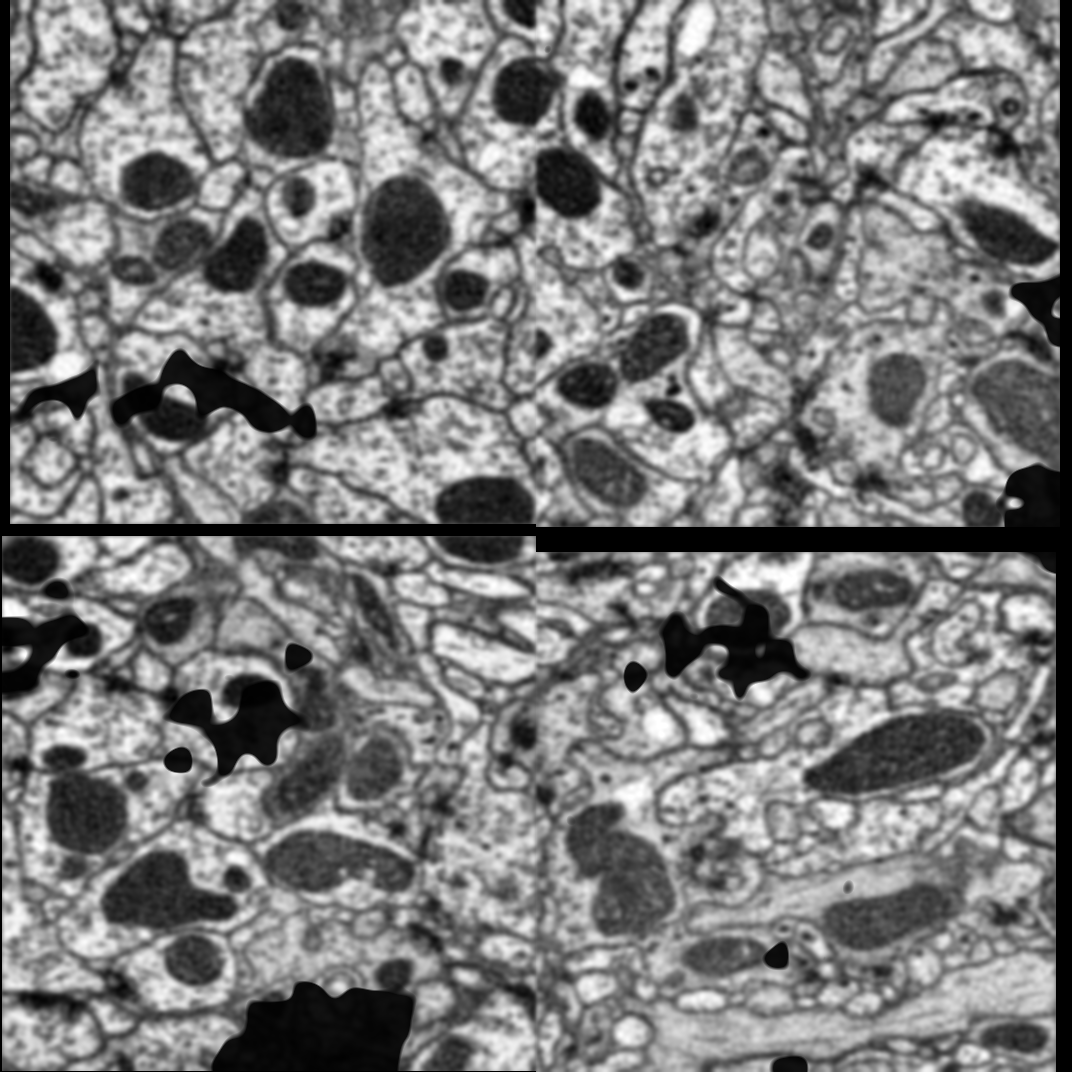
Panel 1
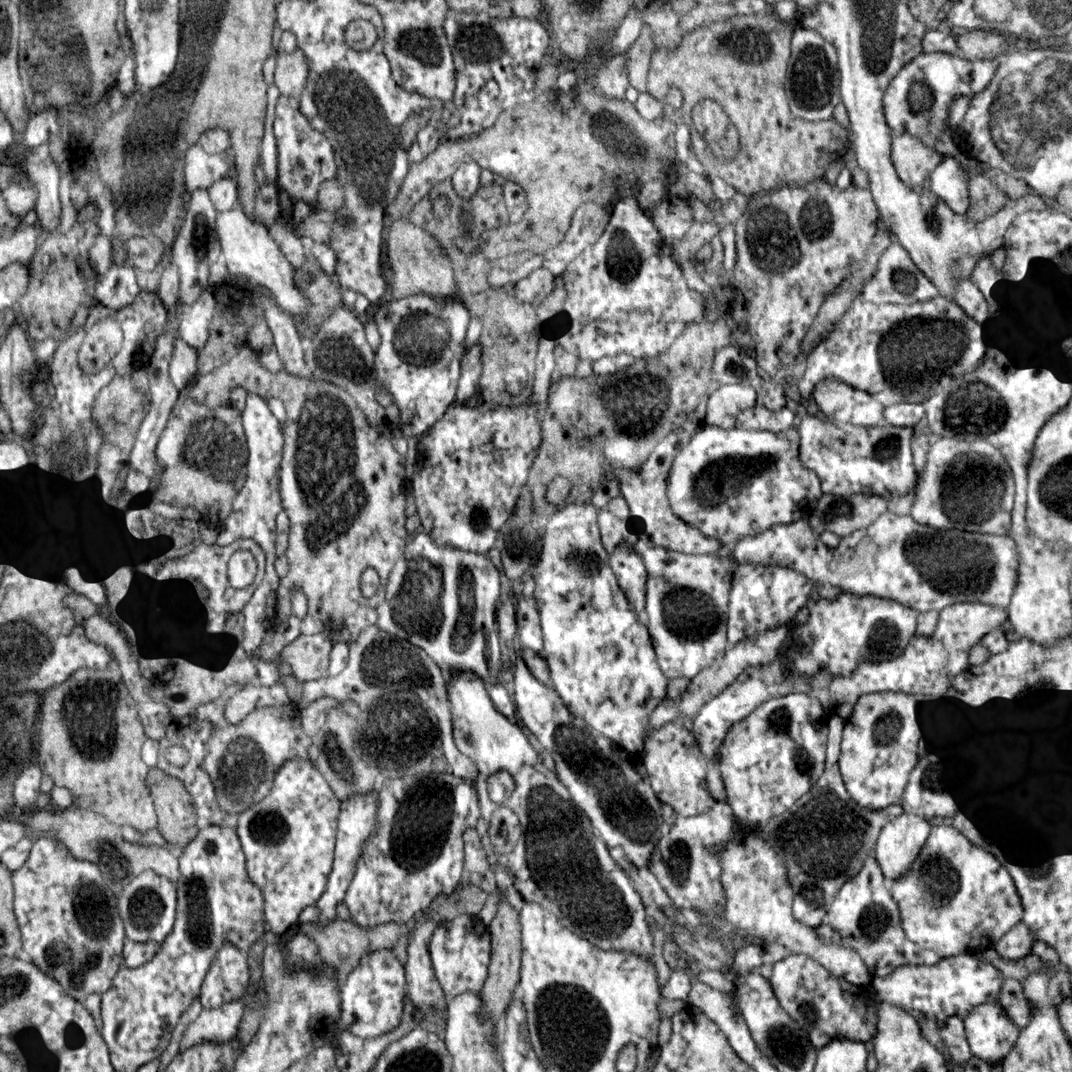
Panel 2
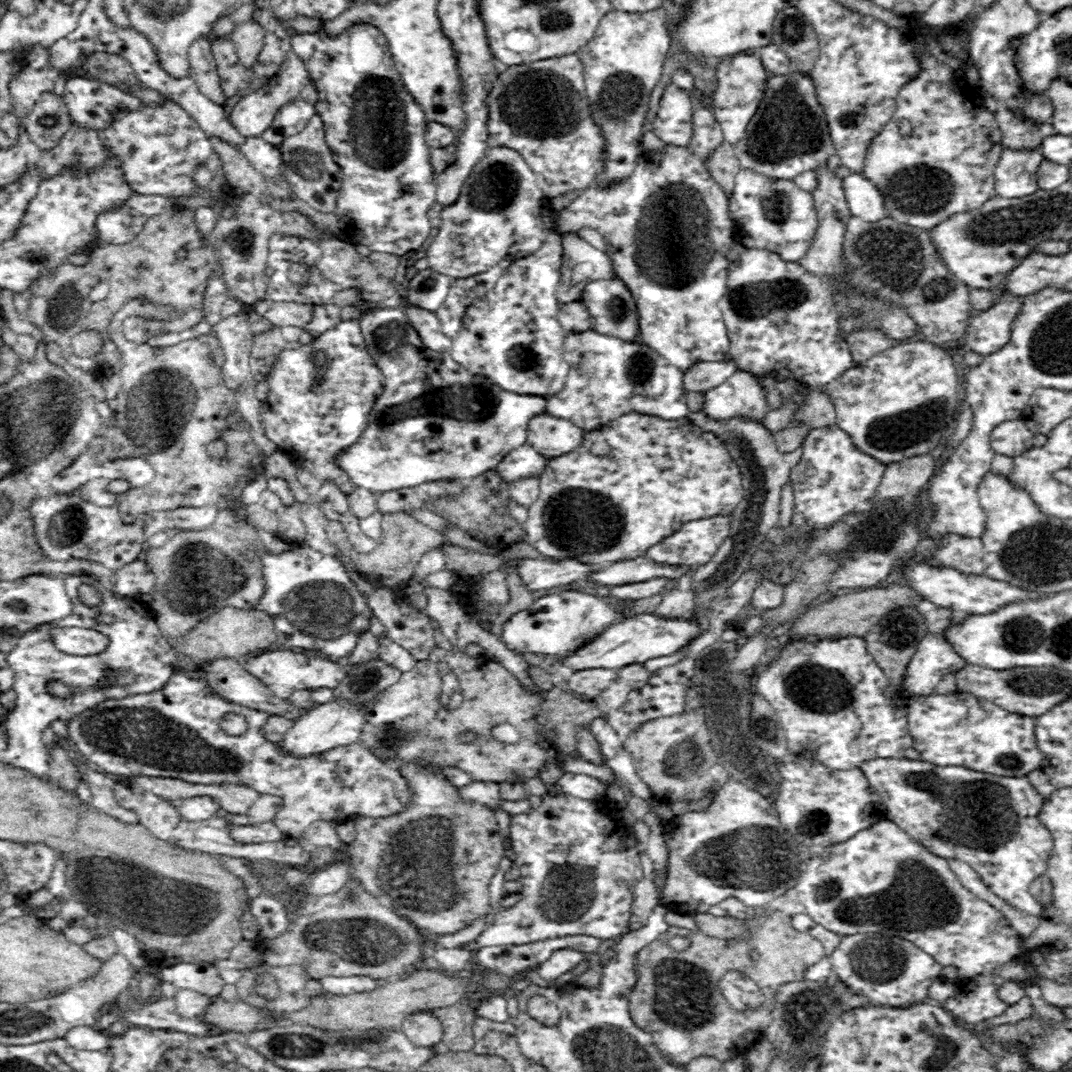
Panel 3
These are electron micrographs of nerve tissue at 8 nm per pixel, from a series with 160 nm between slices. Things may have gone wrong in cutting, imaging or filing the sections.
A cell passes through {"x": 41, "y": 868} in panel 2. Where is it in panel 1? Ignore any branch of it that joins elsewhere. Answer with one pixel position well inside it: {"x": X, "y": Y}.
{"x": 170, "y": 1053}

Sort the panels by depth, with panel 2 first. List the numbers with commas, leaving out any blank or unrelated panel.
2, 3, 1

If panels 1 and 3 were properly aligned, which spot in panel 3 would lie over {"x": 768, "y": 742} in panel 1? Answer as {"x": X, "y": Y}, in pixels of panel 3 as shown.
{"x": 286, "y": 727}

